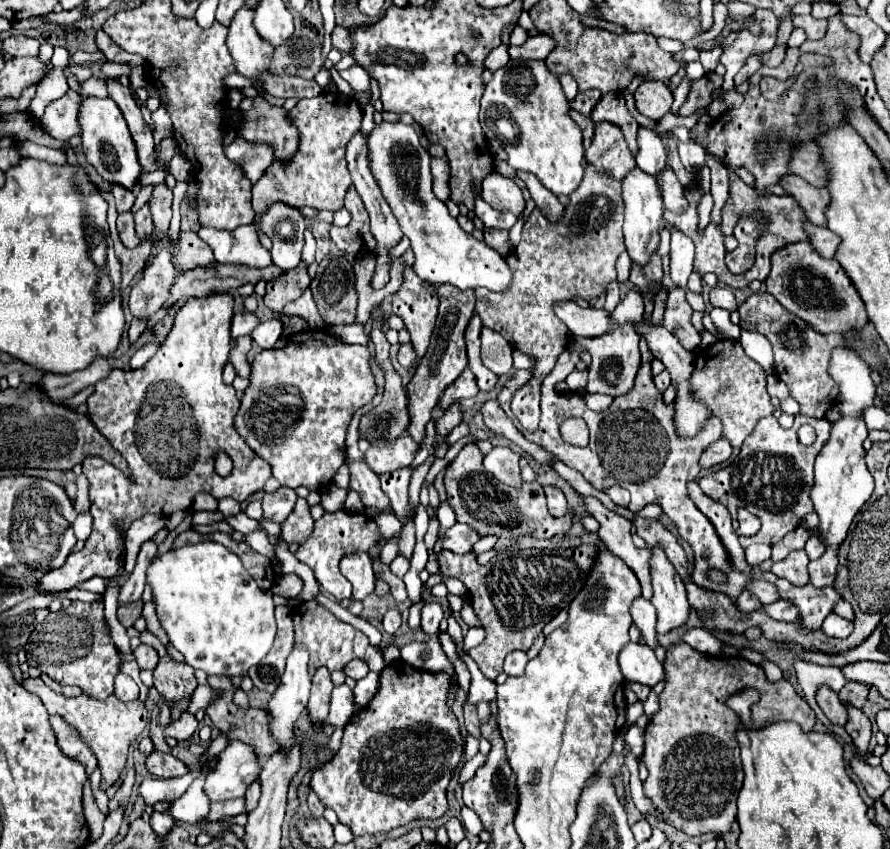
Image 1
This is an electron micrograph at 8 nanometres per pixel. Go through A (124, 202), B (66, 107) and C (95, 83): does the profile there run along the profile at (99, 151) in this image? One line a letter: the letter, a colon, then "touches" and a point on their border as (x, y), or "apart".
A: touches (124, 186)
B: touches (77, 117)
C: touches (96, 96)

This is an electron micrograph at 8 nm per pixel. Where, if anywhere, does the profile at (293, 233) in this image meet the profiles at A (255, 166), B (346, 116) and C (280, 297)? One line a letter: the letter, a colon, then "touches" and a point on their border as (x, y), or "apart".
A: apart
B: touches (273, 204)
C: touches (293, 268)

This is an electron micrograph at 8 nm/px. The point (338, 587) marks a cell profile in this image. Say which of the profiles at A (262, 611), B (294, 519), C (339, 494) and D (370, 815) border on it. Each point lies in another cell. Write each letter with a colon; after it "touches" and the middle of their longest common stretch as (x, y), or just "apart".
A: apart
B: touches (312, 531)
C: touches (333, 511)
D: apart

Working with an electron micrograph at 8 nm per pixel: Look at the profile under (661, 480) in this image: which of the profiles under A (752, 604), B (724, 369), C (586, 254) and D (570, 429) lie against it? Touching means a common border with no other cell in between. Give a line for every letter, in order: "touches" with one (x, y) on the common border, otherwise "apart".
A: touches (738, 596)
B: touches (721, 422)
C: touches (540, 414)
D: touches (568, 442)

